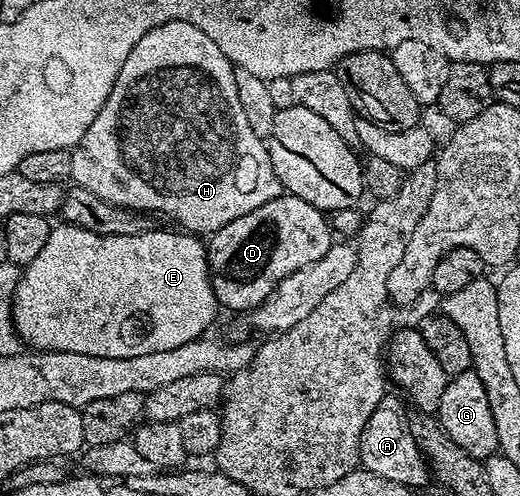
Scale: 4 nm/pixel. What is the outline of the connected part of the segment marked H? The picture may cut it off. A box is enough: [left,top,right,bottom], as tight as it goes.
[71,20,283,234]

